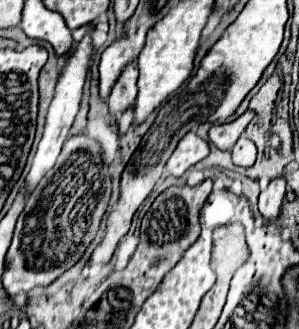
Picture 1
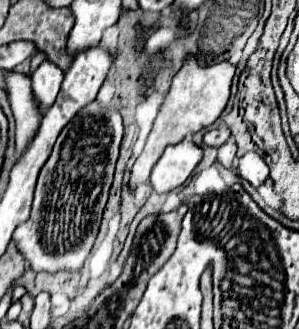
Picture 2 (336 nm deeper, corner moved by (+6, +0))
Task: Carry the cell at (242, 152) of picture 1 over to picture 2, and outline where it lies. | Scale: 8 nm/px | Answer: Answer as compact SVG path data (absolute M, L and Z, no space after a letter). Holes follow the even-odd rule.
M230 138L224 146L218 148L218 162L220 162L224 168L232 168L234 156L236 156L236 144L234 144L234 138Z

